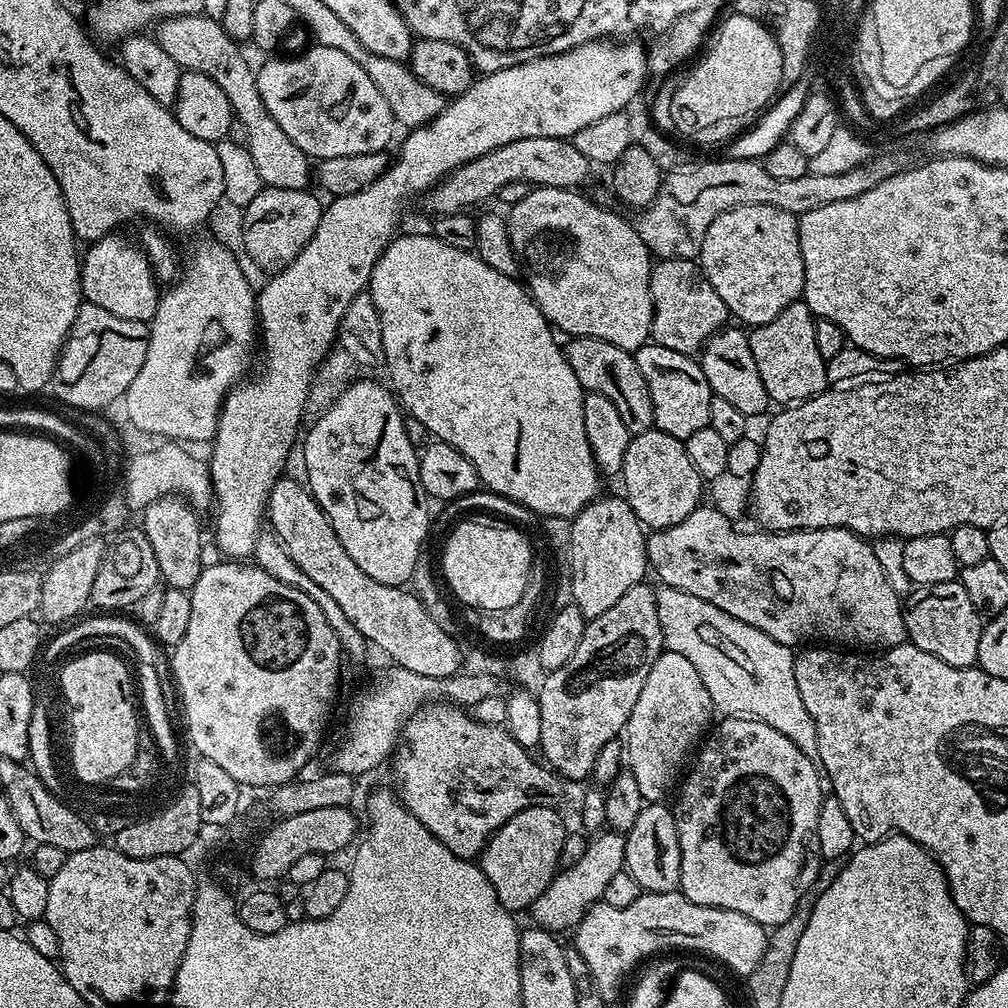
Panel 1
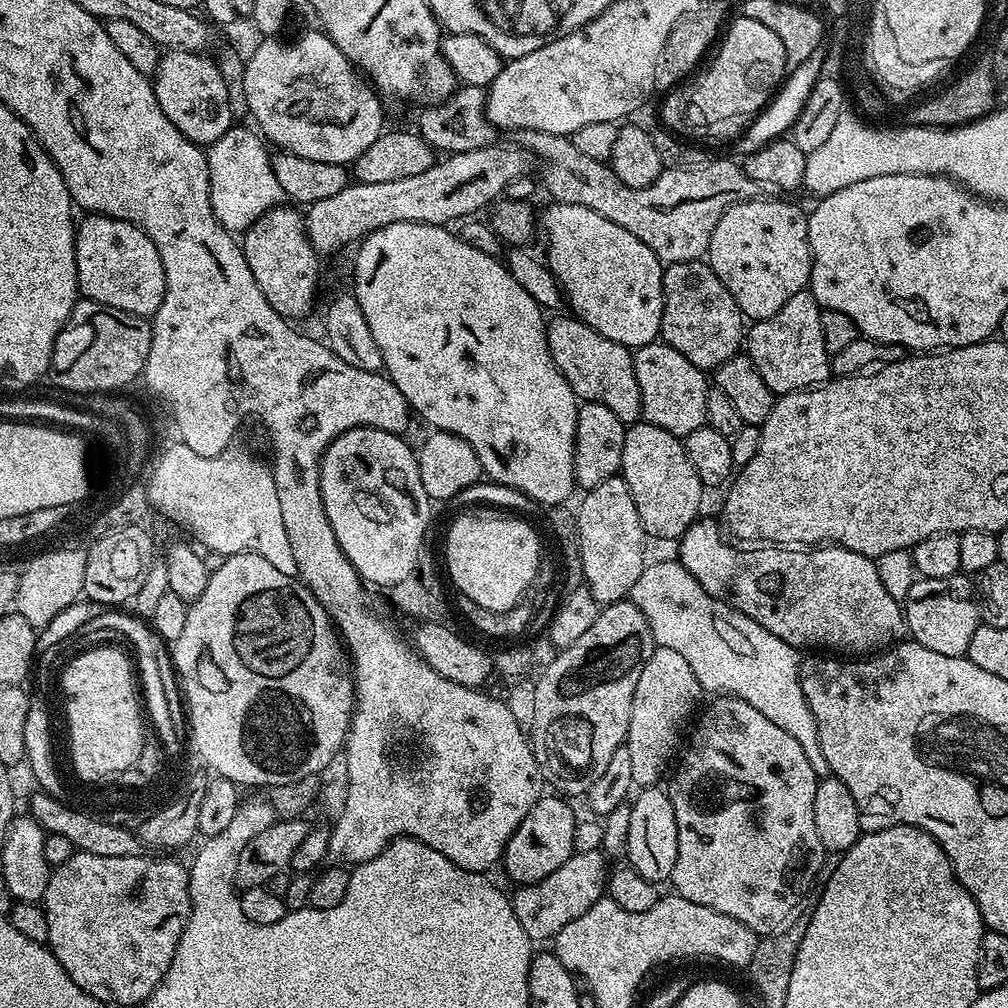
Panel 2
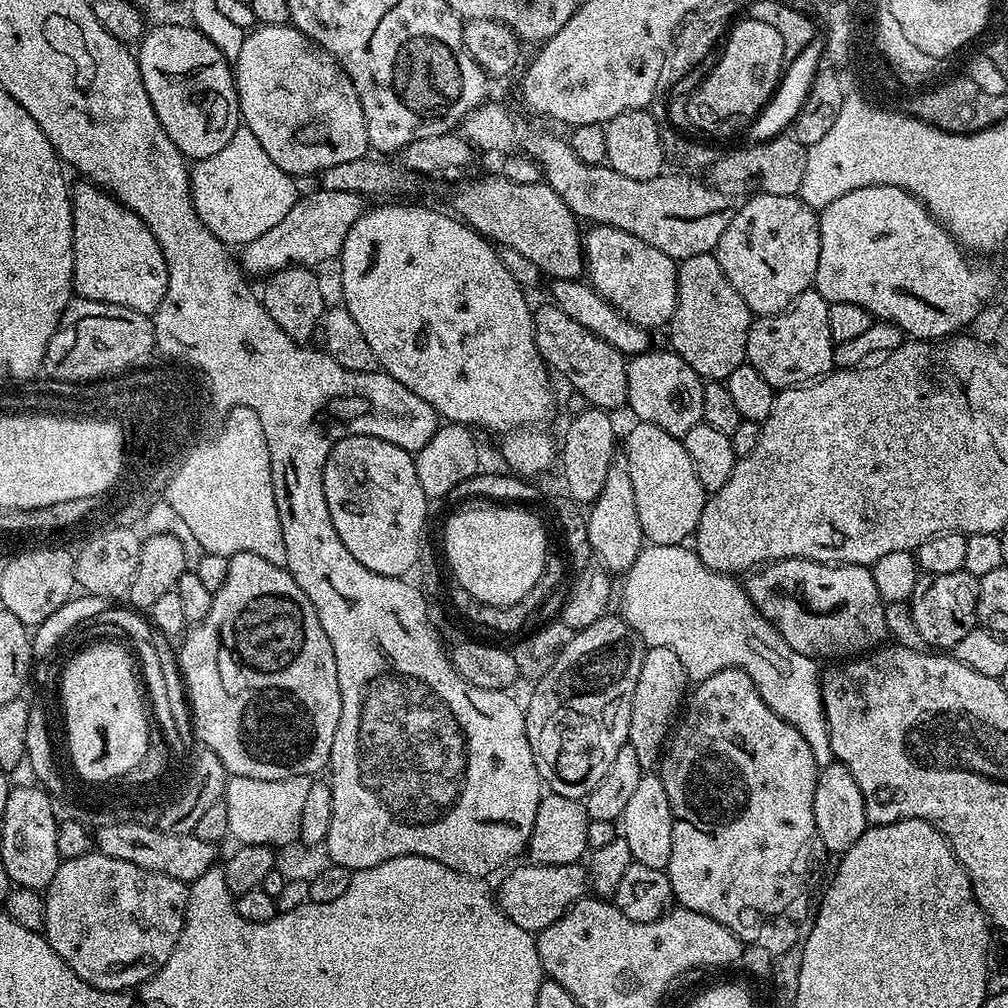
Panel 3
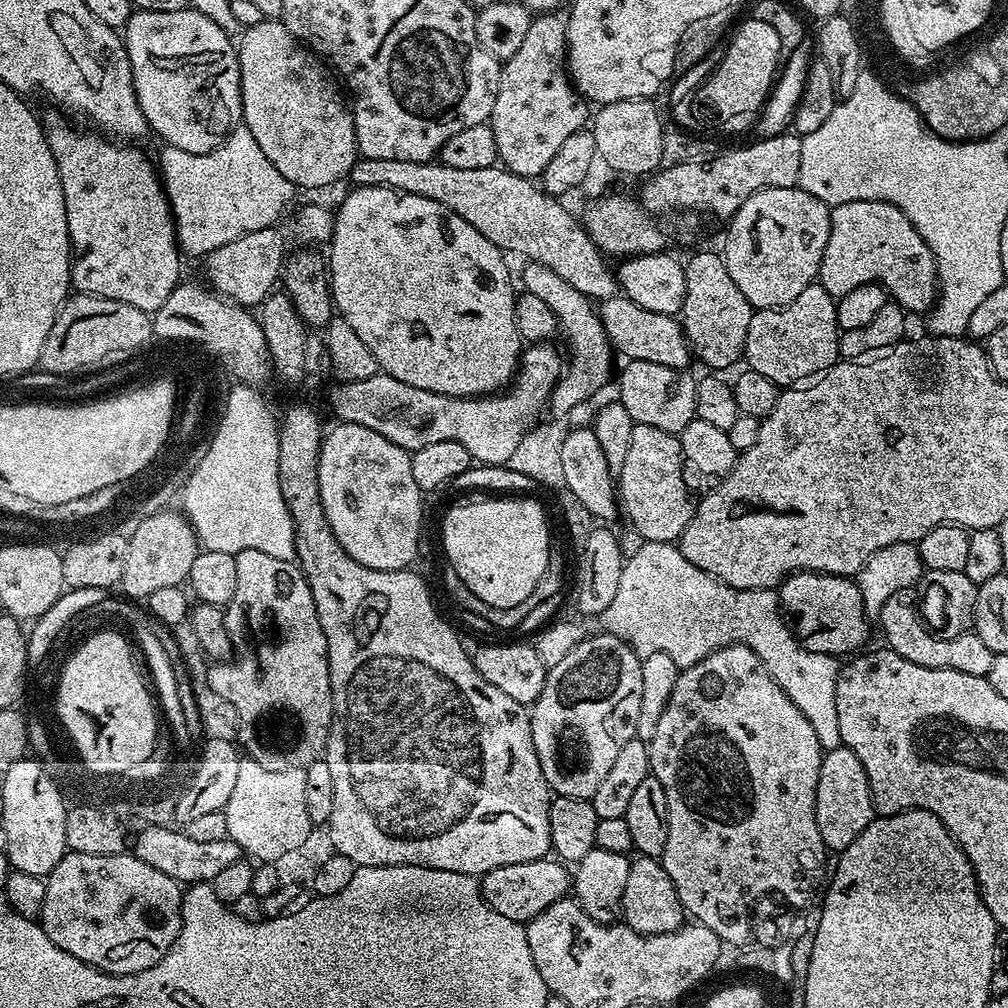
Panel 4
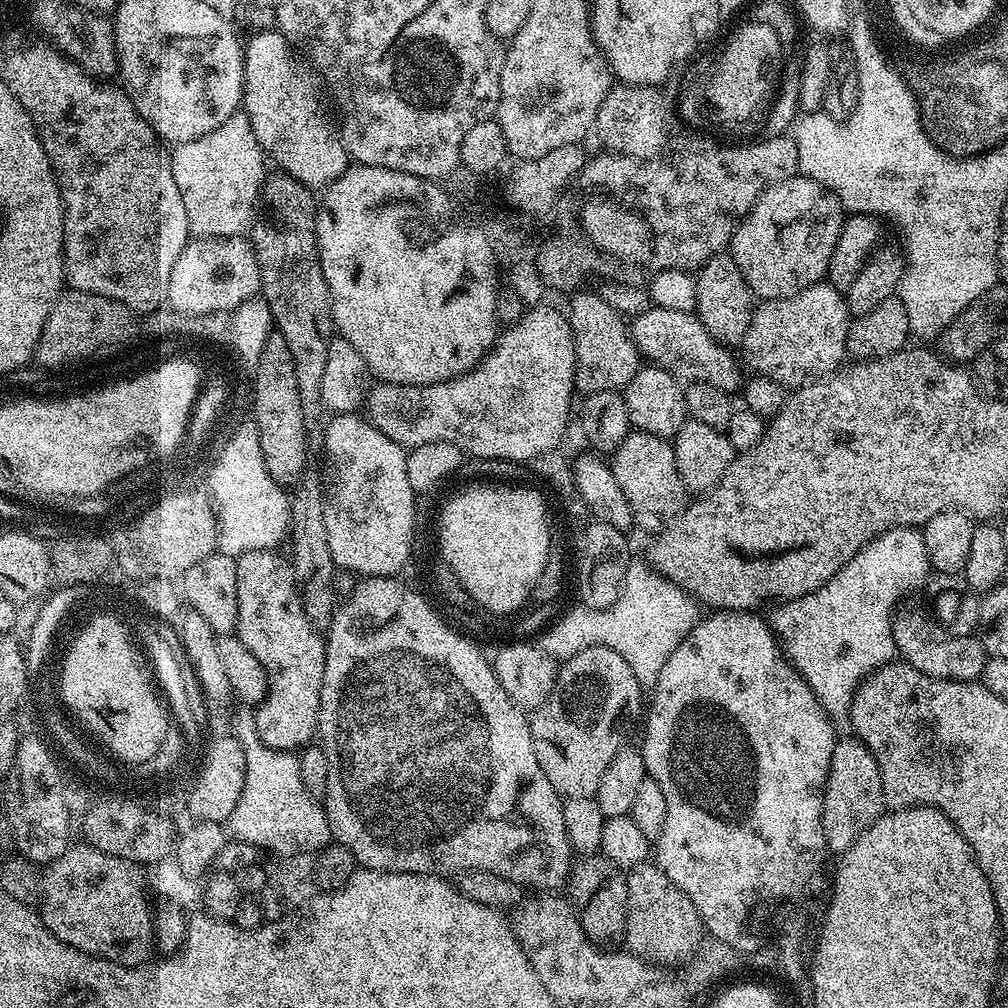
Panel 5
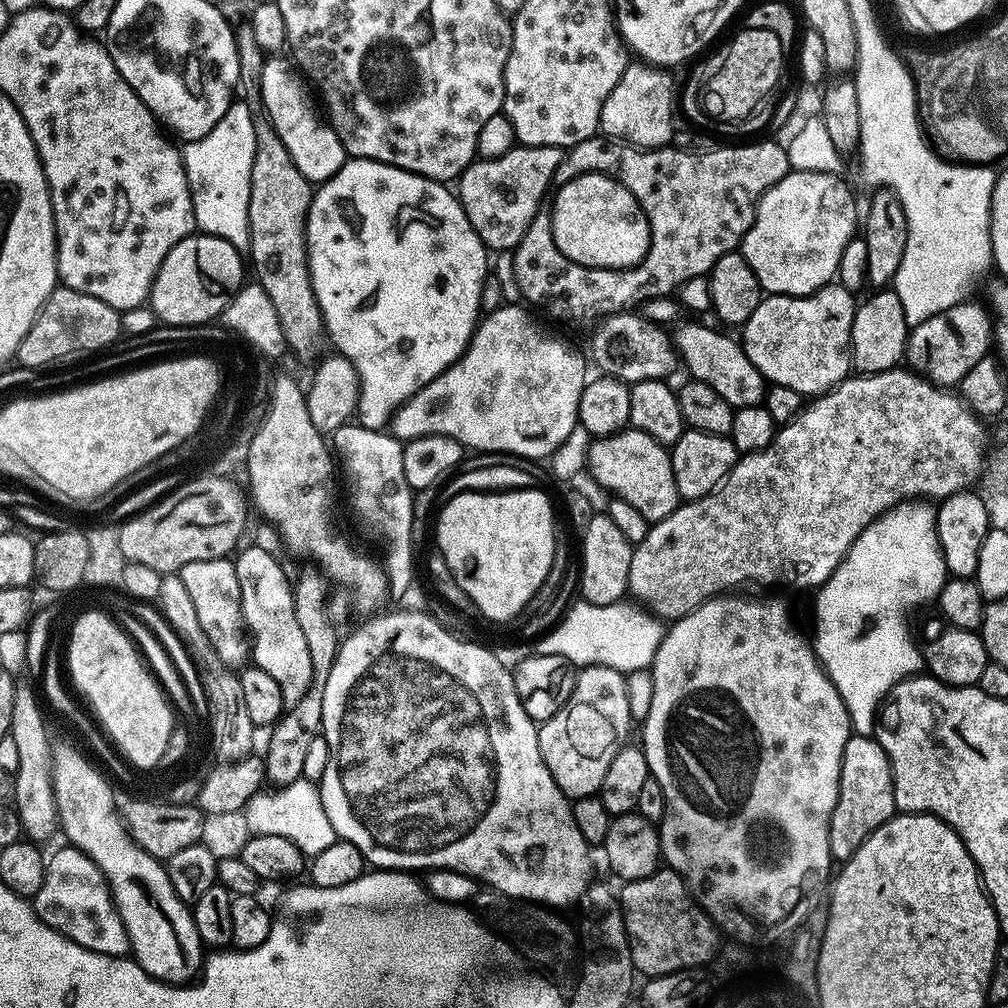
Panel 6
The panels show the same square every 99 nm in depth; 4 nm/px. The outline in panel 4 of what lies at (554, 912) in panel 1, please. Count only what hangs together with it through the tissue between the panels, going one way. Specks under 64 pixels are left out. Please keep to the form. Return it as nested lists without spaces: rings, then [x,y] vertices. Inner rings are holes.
[[[556,858],[498,866],[485,872],[479,877],[479,881],[480,897],[491,908],[498,910],[498,914],[503,914],[506,918],[523,925],[527,925],[528,921],[542,914],[546,906],[554,906],[554,902],[565,899],[570,892],[569,869]]]

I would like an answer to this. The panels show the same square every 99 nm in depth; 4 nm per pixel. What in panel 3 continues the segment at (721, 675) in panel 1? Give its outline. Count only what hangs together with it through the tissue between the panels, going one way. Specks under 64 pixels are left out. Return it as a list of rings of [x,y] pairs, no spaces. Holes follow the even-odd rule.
[[[648,544],[640,549],[638,558],[628,568],[623,580],[624,589],[618,592],[619,615],[640,635],[648,648],[666,646],[674,650],[692,682],[710,678],[723,668],[741,668],[754,682],[762,702],[766,702],[778,718],[790,722],[790,726],[806,738],[806,746],[810,746],[810,754],[814,754],[817,769],[833,763],[830,730],[826,726],[826,714],[820,701],[821,673],[817,661],[806,654],[798,654],[798,650],[788,645],[780,631],[752,605],[747,591],[732,581],[735,579],[731,575],[706,567],[695,551],[684,544]]]

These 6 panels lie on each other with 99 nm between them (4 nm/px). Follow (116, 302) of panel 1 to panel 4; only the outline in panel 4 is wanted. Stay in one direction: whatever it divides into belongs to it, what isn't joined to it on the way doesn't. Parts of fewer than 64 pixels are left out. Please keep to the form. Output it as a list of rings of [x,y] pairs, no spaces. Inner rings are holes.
[[[63,115],[60,116],[54,117],[50,122],[47,121],[46,135],[48,137],[50,150],[54,154],[54,162],[58,166],[58,174],[60,175],[60,181],[62,182],[62,194],[64,195],[64,201],[66,202],[68,242],[72,246],[71,287],[80,294],[101,296],[107,300],[126,302],[138,310],[142,310],[149,314],[155,314],[162,306],[162,302],[166,302],[166,298],[170,298],[170,294],[182,280],[182,276],[180,276],[180,256],[182,257],[182,249],[176,238],[176,222],[172,218],[172,207],[168,205],[168,195],[164,192],[164,185],[161,177],[158,175],[153,161],[151,164],[151,162],[136,149],[136,146],[125,146],[123,143],[113,142],[107,135],[97,135],[95,131],[92,131],[93,133],[79,132],[78,129],[71,128],[71,126],[63,120],[63,118],[65,119]]]

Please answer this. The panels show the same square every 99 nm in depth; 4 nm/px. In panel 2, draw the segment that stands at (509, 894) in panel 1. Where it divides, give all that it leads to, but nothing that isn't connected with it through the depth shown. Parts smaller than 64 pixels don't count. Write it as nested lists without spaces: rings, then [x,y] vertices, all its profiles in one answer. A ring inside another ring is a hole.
[[[545,794],[541,796],[534,806],[530,806],[530,814],[522,818],[518,830],[506,842],[502,857],[502,869],[513,880],[513,885],[533,884],[546,874],[554,874],[558,866],[565,864],[572,853],[576,851],[574,846],[574,830],[578,813],[568,804],[569,801],[560,794]],[[552,795],[552,796],[551,796]]]

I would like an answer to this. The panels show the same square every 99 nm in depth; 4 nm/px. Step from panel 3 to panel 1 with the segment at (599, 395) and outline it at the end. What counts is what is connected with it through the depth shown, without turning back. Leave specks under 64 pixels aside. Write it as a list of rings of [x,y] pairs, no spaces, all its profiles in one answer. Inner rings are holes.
[[[573,336],[567,343],[563,345],[564,357],[570,362],[570,370],[574,370],[574,375],[584,387],[585,393],[606,394],[606,398],[614,402],[618,414],[622,414],[622,422],[626,422],[626,430],[632,436],[649,432],[654,427],[654,402],[650,402],[650,390],[642,378],[642,370],[638,370],[635,355],[618,346],[610,346],[610,342],[602,342],[593,336]]]

